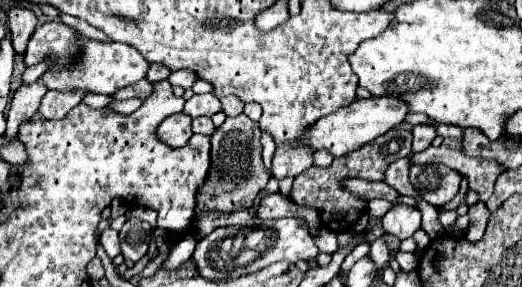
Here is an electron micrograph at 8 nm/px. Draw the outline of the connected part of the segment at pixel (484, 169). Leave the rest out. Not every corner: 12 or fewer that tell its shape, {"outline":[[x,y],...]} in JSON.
{"outline":[[428,147],[412,163],[444,163],[488,201],[498,175],[494,159],[472,159],[458,149]]}

